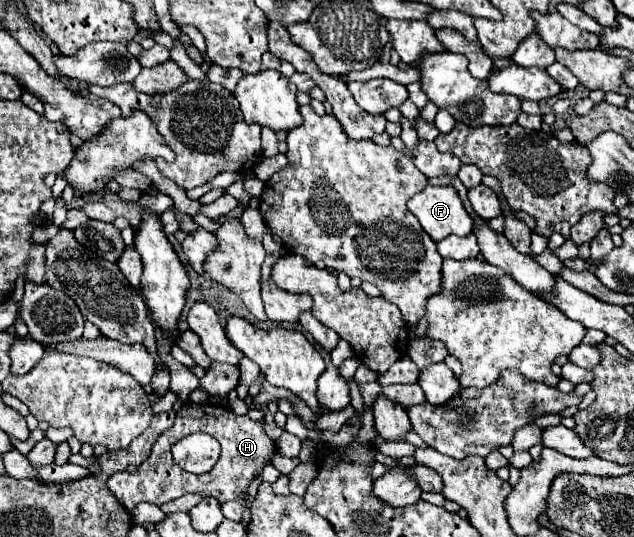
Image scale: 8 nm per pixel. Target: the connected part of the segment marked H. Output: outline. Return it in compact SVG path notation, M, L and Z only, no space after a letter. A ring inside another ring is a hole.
M185 402L181 406L181 410L177 412L175 426L157 438L149 458L139 466L139 472L135 476L127 476L127 474L117 474L115 472L107 480L107 488L111 488L115 498L127 510L133 510L133 506L137 506L139 502L153 502L153 504L161 506L163 502L175 500L175 498L179 498L183 494L213 496L223 504L227 500L237 500L239 498L239 494L251 484L251 480L269 462L273 452L277 452L275 442L263 432L263 424L253 422L249 416L237 416L227 406L215 406L211 402L205 402L205 404ZM193 432L211 434L221 444L221 456L219 456L217 464L213 466L213 470L207 472L207 474L185 472L183 468L179 468L173 462L171 446L175 442L183 440L185 436L193 434Z

